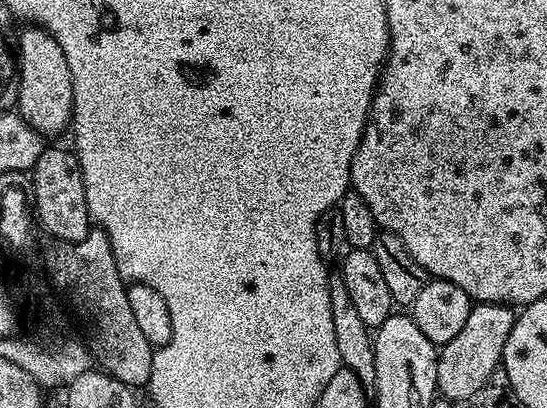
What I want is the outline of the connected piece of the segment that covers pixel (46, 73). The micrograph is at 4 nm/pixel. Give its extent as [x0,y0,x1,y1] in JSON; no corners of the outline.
[16,25,76,137]

